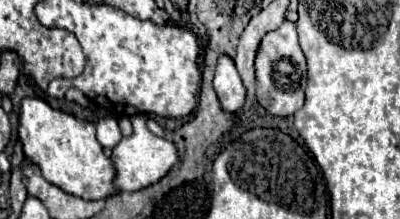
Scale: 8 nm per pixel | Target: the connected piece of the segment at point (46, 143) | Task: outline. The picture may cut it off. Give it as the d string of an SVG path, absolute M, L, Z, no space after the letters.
M33 96L21 100L17 132L25 158L37 164L43 172L43 178L51 184L85 200L99 200L117 192L113 186L113 164L103 154L103 146L95 138L93 122L55 110L45 100Z

